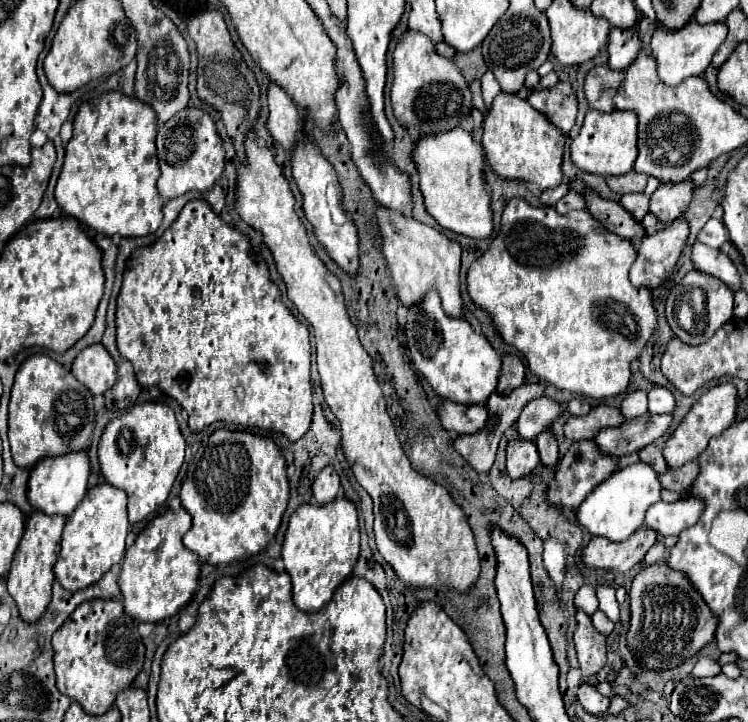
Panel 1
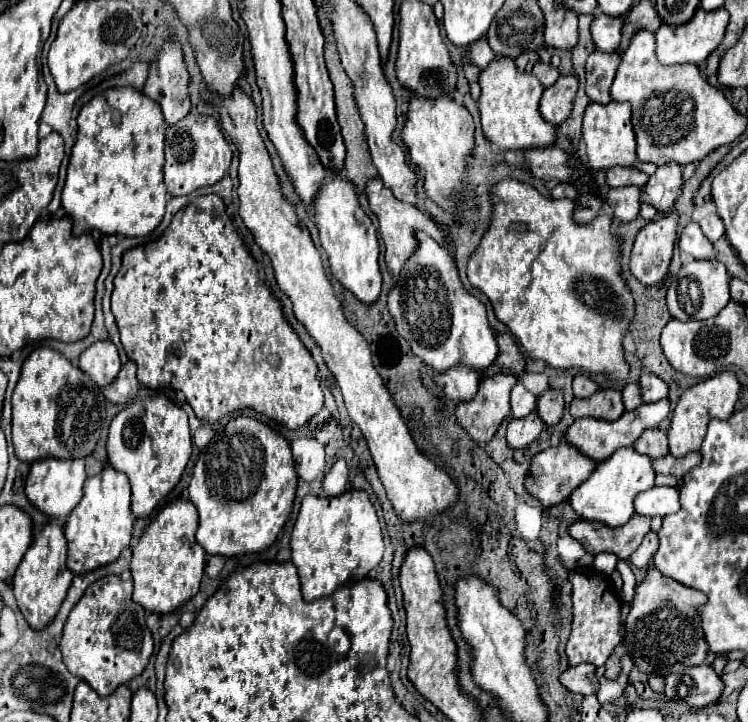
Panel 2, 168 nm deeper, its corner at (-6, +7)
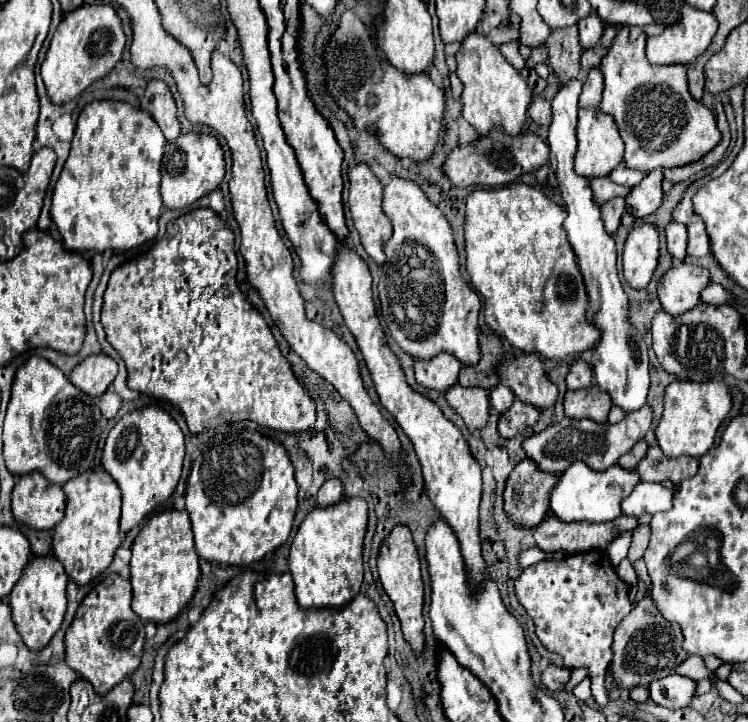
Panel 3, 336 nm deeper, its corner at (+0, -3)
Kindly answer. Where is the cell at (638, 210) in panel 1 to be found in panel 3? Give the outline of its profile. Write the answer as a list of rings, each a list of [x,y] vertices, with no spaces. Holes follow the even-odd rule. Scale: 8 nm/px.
[[[616,197],[616,199],[612,199],[612,201],[604,203],[604,205],[600,205],[602,221],[604,221],[604,227],[606,227],[606,231],[608,231],[610,235],[618,229],[620,217],[622,217],[624,209],[626,209],[626,205],[624,205],[624,199],[622,199],[622,197]]]

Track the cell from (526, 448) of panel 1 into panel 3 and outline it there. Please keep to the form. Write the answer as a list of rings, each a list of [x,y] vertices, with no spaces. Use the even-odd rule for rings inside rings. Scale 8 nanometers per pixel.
[[[514,399],[510,411],[504,411],[498,419],[498,431],[502,437],[514,437],[518,431],[532,427],[540,417],[540,411],[520,399]]]

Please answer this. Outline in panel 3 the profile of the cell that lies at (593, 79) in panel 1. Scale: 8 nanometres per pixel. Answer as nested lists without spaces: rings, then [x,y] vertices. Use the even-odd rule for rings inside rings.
[[[592,69],[584,79],[580,107],[598,107],[602,99],[602,89],[604,89],[604,77],[598,69]]]

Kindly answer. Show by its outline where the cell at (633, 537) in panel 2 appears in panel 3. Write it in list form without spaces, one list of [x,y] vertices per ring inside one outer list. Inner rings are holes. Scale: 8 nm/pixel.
[[[546,515],[546,519],[536,527],[534,531],[534,539],[536,545],[544,551],[544,553],[554,553],[554,551],[564,551],[564,553],[584,553],[590,549],[606,549],[606,545],[618,535],[618,531],[634,531],[634,527],[638,525],[638,519],[632,515],[620,515],[620,519],[616,519],[616,523],[600,523],[600,525],[592,525],[592,523],[562,523],[558,521],[554,515]]]

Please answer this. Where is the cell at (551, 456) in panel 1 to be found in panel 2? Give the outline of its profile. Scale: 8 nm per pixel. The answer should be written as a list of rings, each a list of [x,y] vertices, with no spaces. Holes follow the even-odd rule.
[[[548,389],[538,399],[538,415],[542,417],[542,421],[544,421],[546,427],[558,425],[558,421],[562,417],[562,411],[564,411],[564,399],[562,399],[562,393],[560,391]]]

